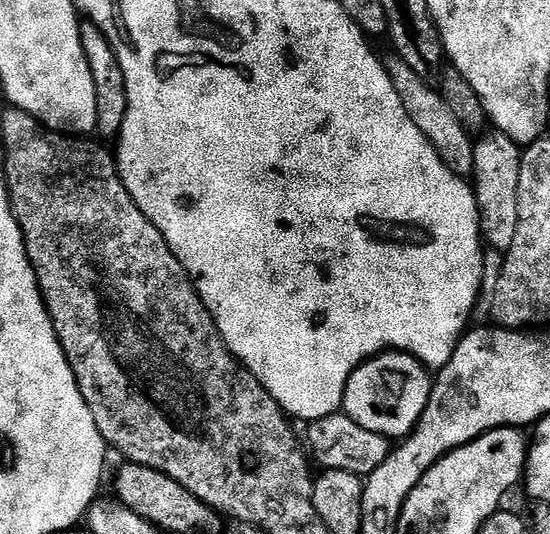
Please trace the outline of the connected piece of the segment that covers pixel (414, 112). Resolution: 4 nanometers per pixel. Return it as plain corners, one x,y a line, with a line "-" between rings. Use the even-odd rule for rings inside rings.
399,56
391,57
383,59
384,67
394,84
394,89
398,91
406,112
410,112
410,120
414,120
414,124
418,124
418,132
422,132
422,136
426,136
426,140
430,140
430,144
438,152
438,156
453,173
459,176
471,175
474,168
473,135
468,134
466,128
462,128
462,124
458,124
454,112
450,112
446,100
431,81
418,76
418,72
414,72
414,68
410,68
410,64
406,64
406,60
402,60

